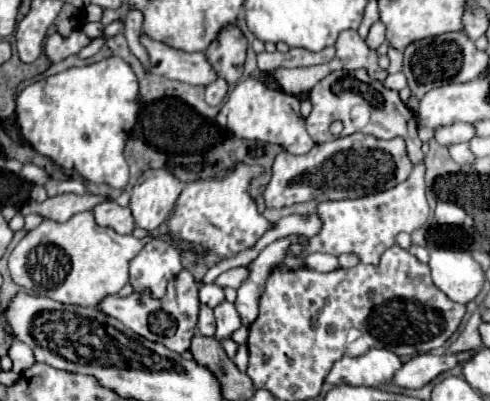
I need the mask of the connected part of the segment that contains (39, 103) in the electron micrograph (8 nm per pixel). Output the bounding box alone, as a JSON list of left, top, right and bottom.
[17,58,139,188]

